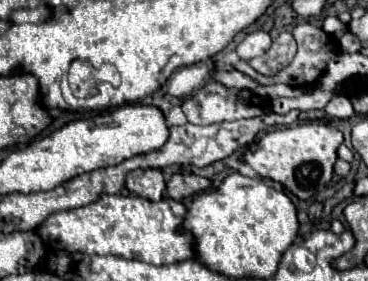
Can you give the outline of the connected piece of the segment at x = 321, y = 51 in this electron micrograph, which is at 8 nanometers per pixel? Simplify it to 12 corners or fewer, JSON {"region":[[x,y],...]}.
{"region":[[310,23],[292,35],[298,53],[274,77],[246,61],[236,69],[260,85],[312,87],[336,55],[330,35]]}

